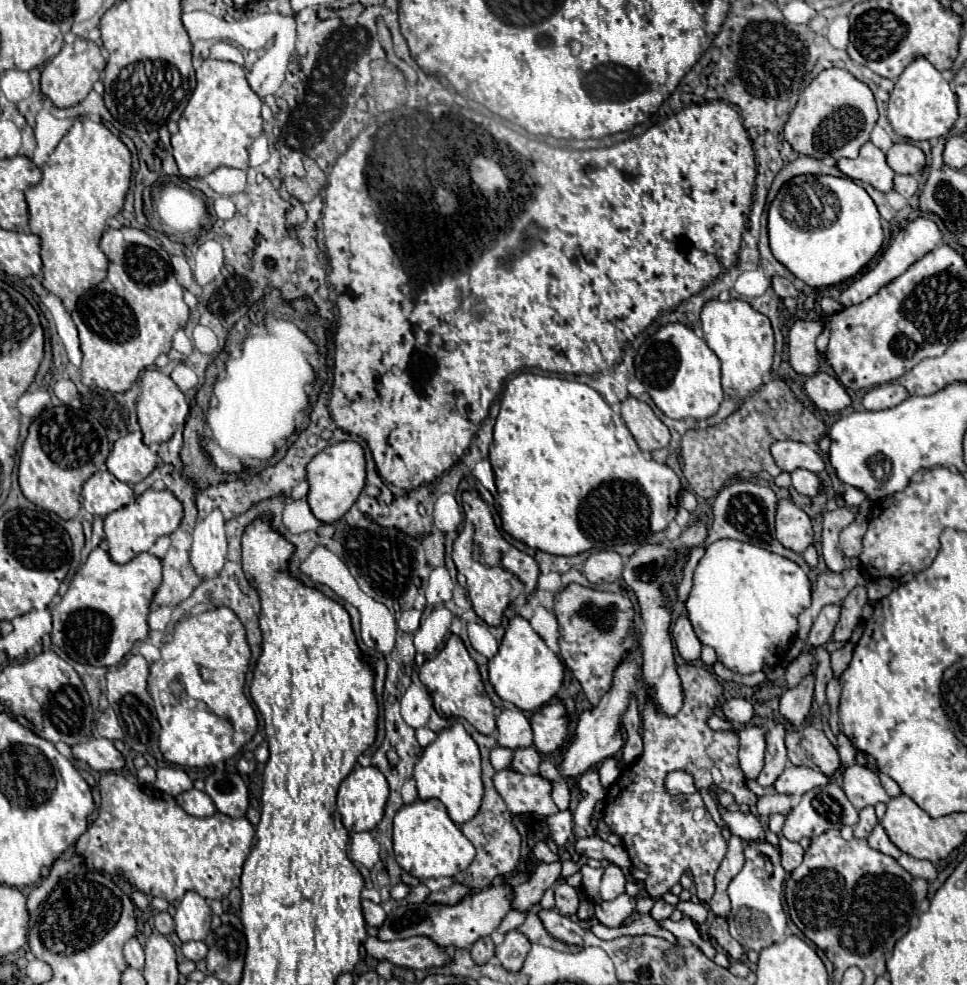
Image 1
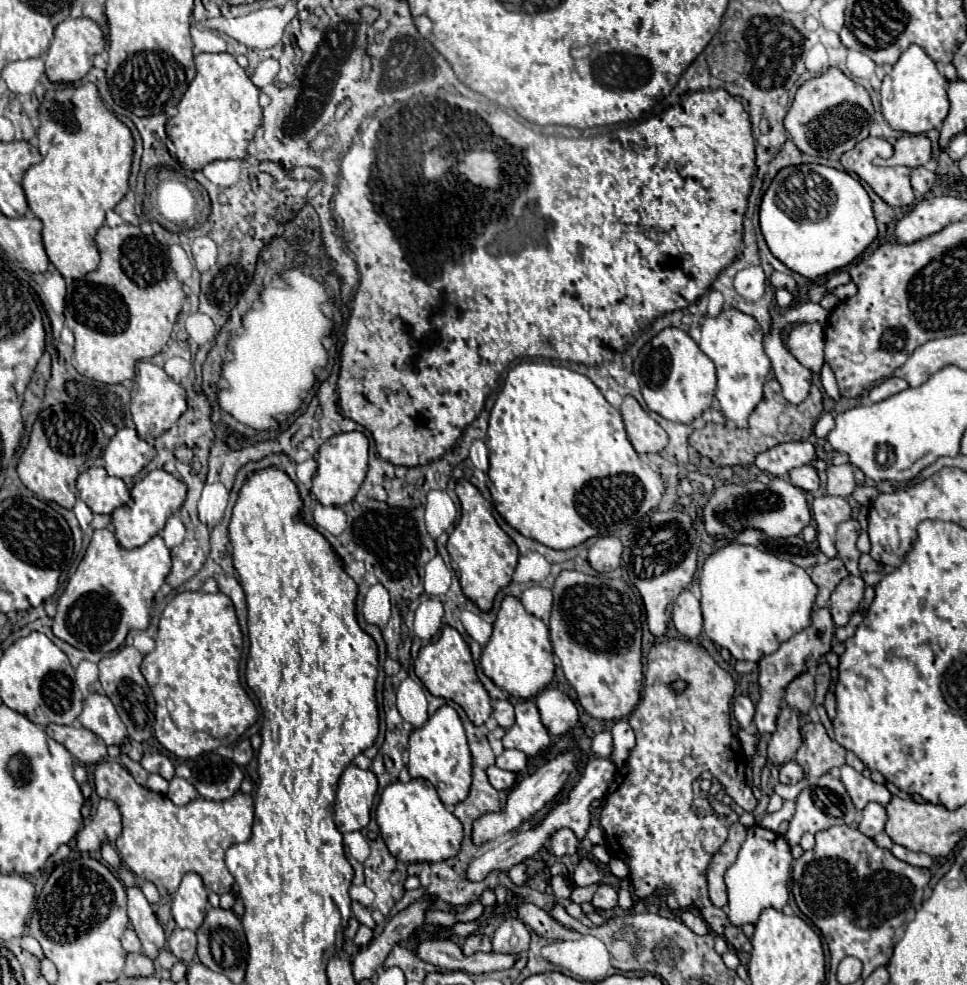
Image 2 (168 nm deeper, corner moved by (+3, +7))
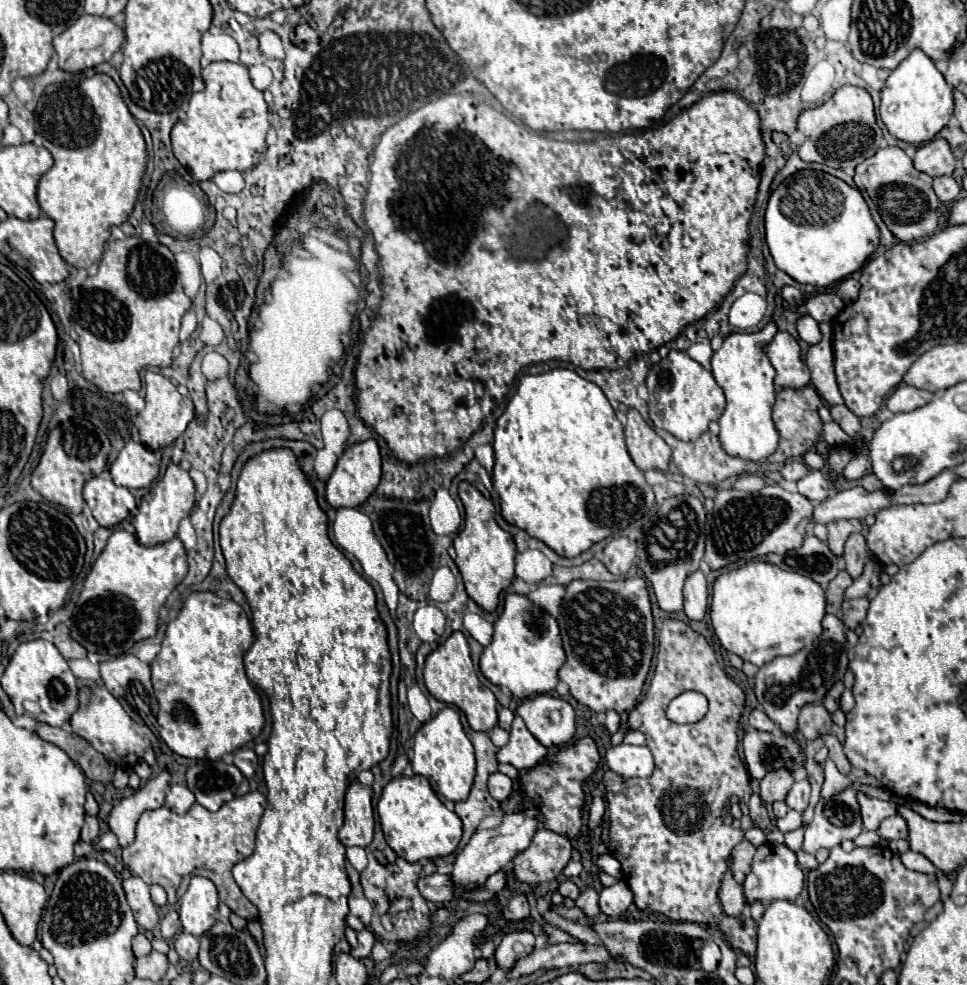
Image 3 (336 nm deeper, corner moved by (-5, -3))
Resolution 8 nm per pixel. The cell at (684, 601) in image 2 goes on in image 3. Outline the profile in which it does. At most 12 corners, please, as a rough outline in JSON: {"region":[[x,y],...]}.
{"region":[[698,569],[684,583],[684,611],[704,619],[708,583]]}

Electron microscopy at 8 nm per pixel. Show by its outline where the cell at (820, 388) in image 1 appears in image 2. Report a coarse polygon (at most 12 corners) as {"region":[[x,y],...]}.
{"region":[[782,329],[764,339],[774,377],[790,403],[802,403],[812,371],[802,367],[780,339]]}

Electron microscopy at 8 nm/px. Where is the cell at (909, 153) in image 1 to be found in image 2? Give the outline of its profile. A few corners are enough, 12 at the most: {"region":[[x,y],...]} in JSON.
{"region":[[904,135],[888,165],[920,167],[932,157],[926,135]]}

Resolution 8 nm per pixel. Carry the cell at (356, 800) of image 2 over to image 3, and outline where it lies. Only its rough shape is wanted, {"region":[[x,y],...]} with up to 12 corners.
{"region":[[346,789],[342,845],[366,847],[374,835],[372,789]]}

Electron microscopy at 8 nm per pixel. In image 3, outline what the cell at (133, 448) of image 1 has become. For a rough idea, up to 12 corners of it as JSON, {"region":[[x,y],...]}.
{"region":[[128,441],[110,465],[120,487],[148,487],[160,459]]}

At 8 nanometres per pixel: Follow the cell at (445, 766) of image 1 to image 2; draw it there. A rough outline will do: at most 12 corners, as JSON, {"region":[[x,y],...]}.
{"region":[[442,705],[408,743],[408,773],[446,807],[468,797],[462,721]]}

